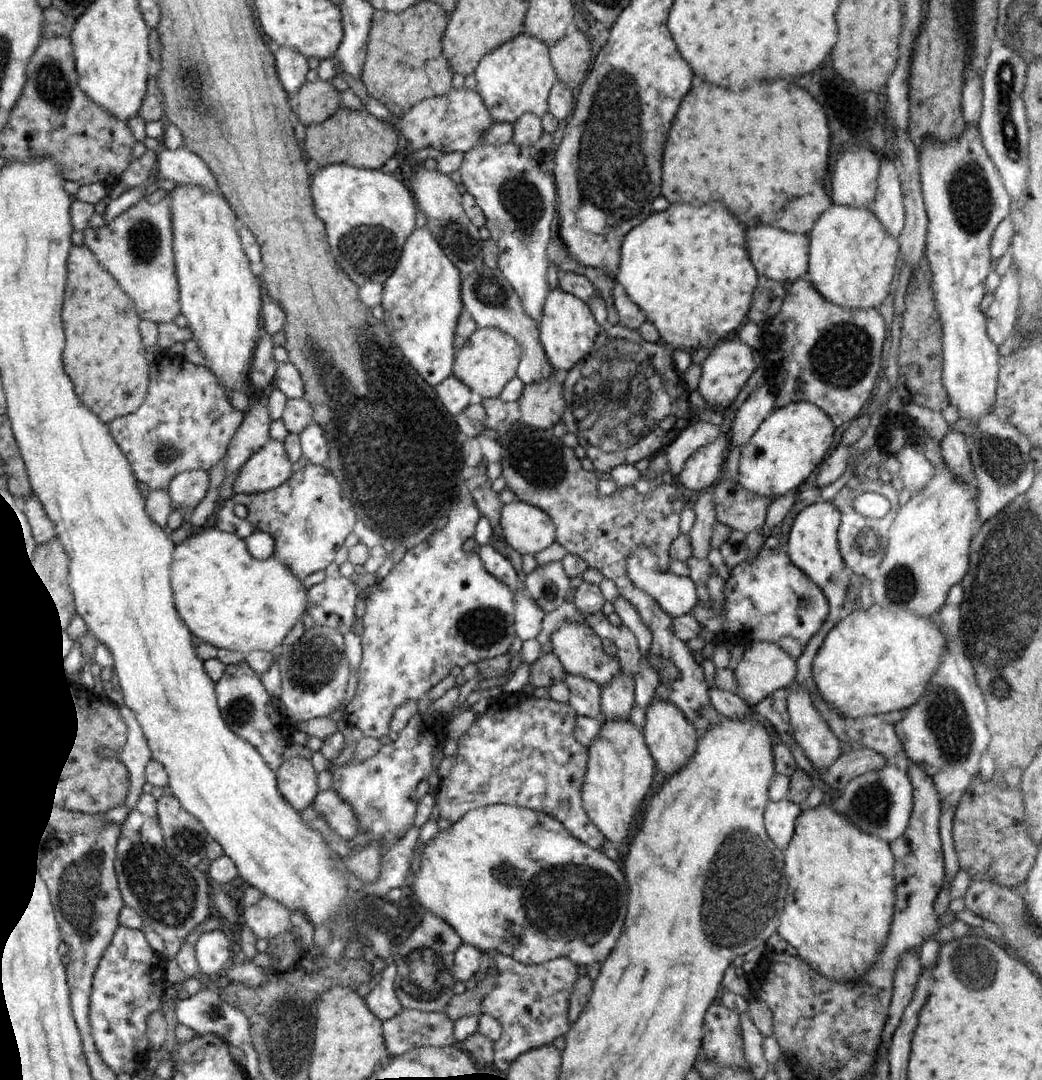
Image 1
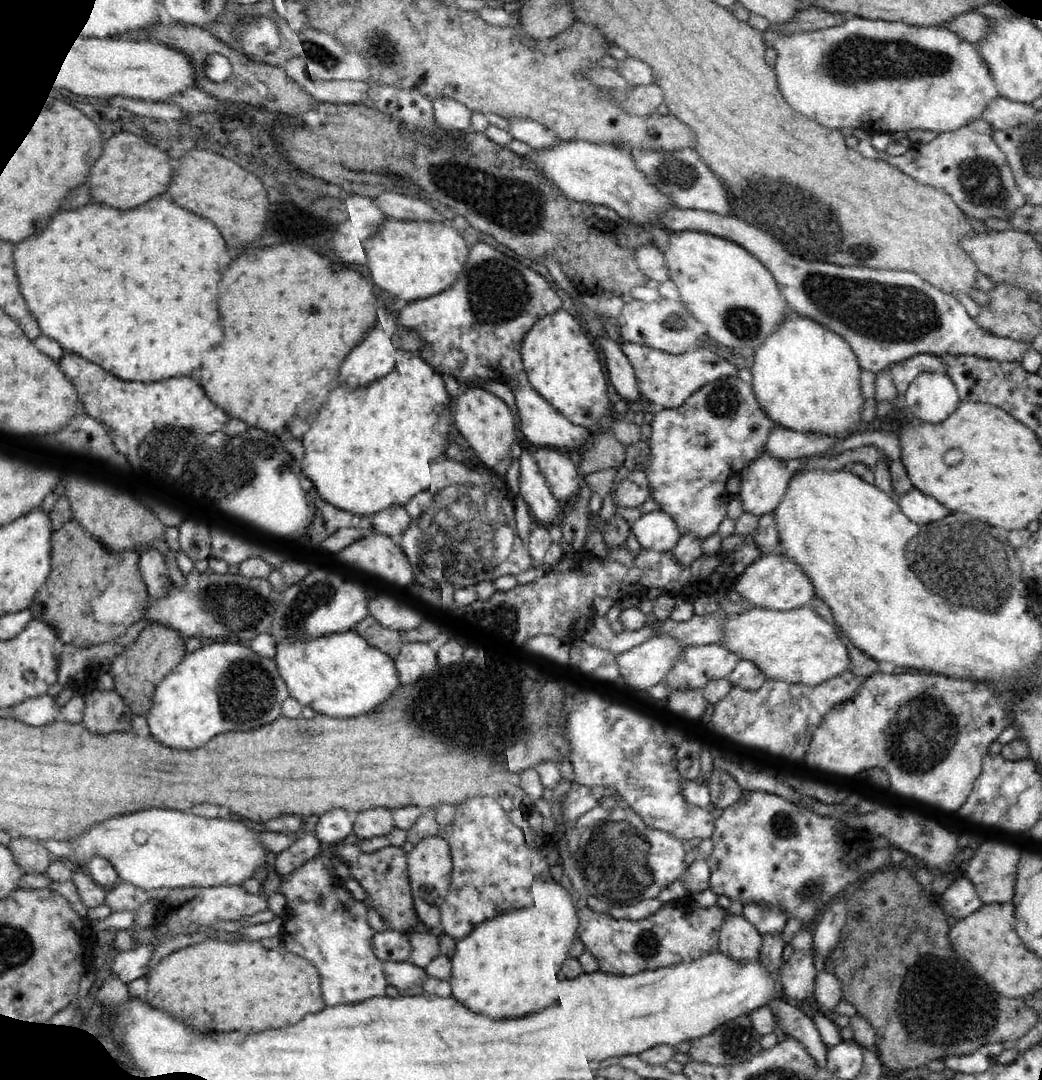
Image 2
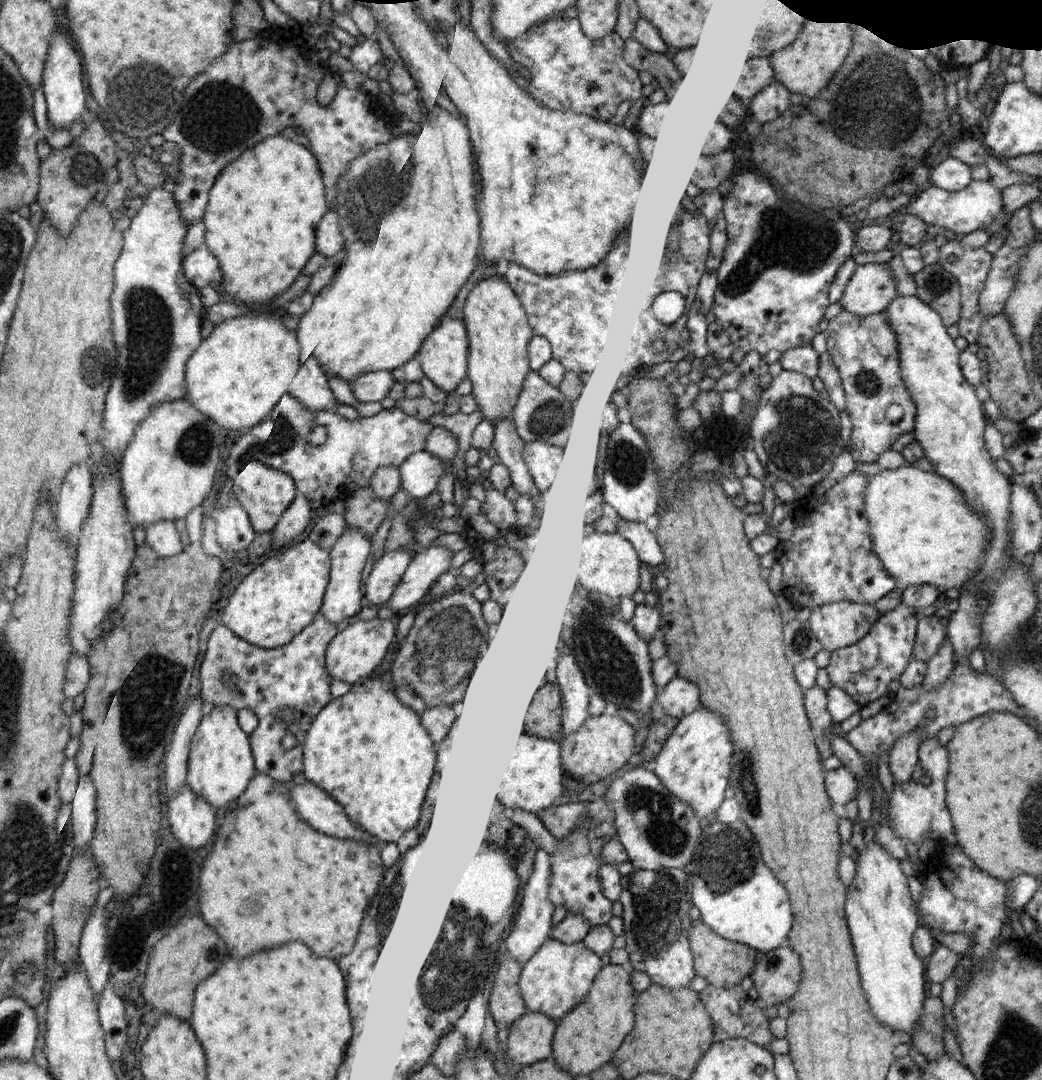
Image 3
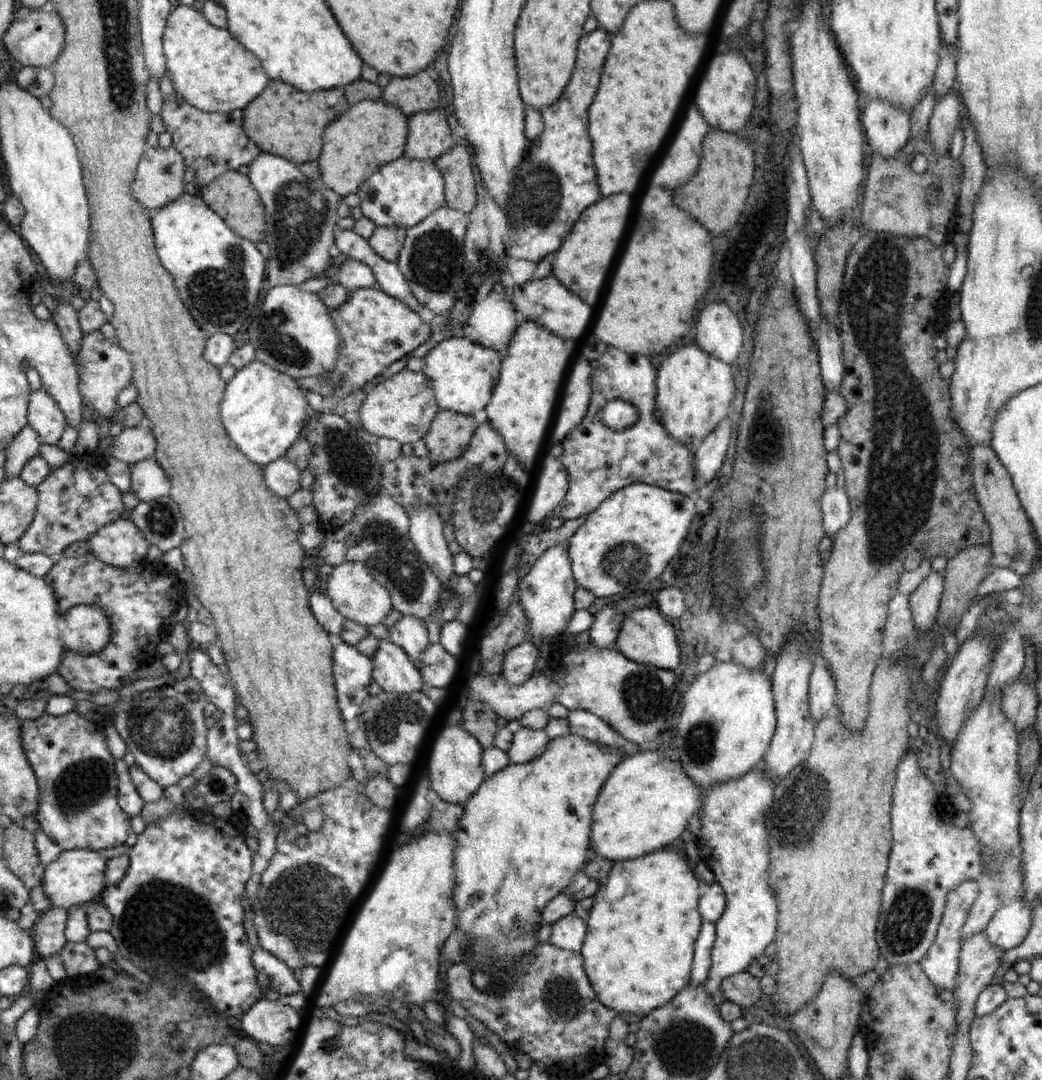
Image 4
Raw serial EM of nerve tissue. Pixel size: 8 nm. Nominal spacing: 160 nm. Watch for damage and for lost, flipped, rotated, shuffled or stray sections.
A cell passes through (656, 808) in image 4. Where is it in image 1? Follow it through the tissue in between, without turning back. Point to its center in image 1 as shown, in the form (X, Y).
(875, 662)

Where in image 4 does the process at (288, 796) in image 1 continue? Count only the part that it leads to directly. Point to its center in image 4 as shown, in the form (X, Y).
(78, 877)

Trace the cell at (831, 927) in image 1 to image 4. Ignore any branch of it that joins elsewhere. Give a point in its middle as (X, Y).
(638, 944)

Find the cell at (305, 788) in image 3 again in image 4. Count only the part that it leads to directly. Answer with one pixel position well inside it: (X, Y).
(546, 302)

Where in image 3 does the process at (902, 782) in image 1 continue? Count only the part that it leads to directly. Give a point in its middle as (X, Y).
(200, 267)

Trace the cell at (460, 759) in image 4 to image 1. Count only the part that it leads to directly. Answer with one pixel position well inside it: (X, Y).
(673, 737)

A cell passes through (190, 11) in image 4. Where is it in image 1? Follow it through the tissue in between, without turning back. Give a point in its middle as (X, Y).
(292, 12)

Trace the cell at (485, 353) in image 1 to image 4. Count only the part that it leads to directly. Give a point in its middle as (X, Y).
(401, 409)

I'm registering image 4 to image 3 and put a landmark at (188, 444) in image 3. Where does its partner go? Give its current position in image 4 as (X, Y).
(711, 717)

